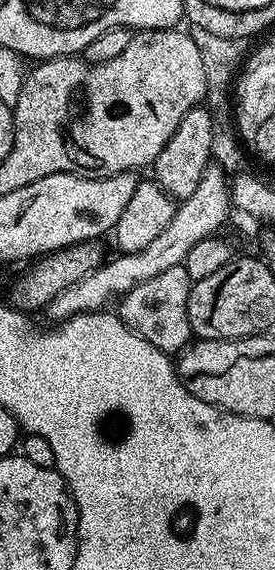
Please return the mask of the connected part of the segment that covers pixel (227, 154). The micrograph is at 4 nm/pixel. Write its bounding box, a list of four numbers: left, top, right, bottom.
[189,28,250,172]

